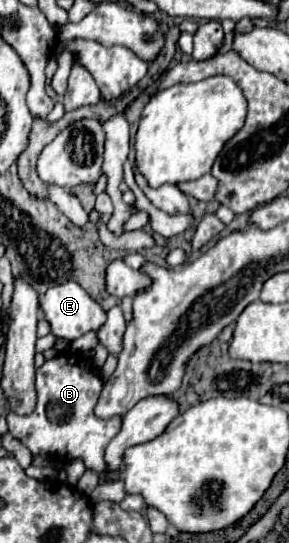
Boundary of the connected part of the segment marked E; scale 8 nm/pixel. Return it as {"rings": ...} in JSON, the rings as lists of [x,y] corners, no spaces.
{"rings":[[[65,282],[61,286],[53,286],[45,292],[41,300],[43,314],[47,322],[51,324],[51,332],[61,340],[77,340],[87,332],[97,332],[107,318],[107,312],[77,284],[77,282]]]}

